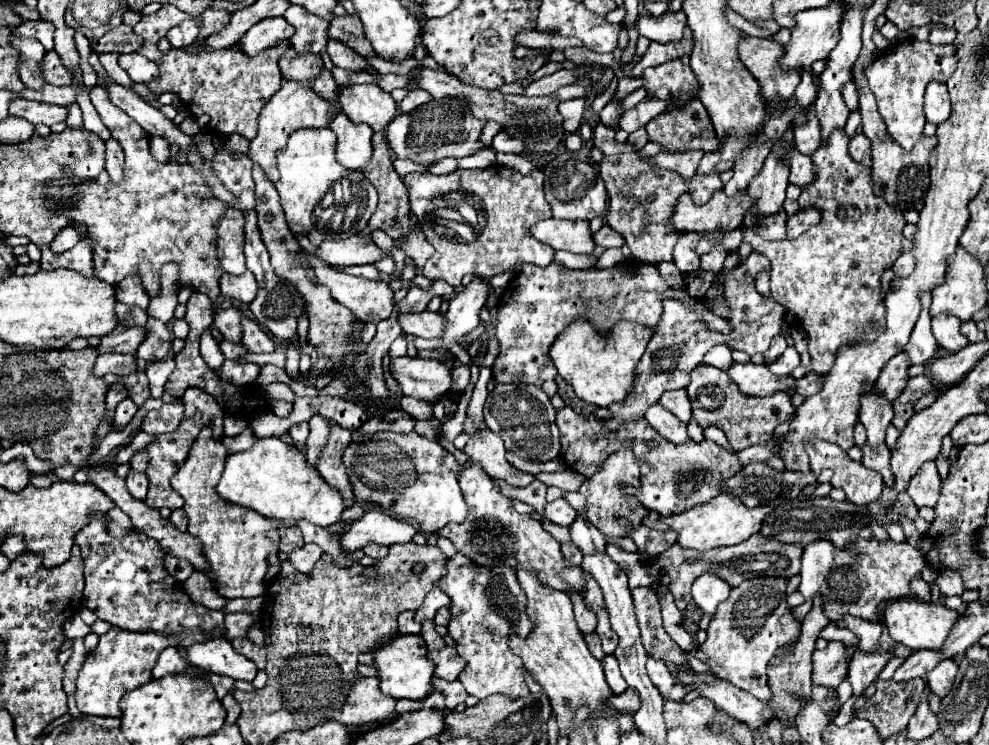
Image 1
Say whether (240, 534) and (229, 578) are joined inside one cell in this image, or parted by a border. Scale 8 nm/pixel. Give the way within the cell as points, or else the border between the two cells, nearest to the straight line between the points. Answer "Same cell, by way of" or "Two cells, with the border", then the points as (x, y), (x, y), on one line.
Same cell, by way of (238, 569), (227, 576)

